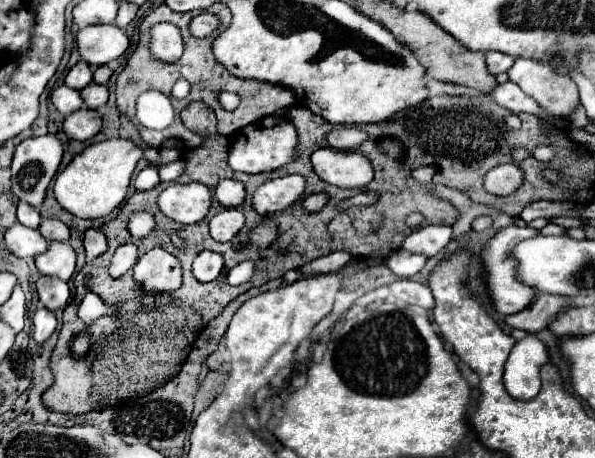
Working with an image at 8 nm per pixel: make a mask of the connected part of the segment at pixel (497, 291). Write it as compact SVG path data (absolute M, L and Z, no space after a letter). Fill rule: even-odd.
M506 226L502 228L500 232L496 232L484 246L482 254L480 254L480 262L482 262L482 268L484 268L484 282L486 282L486 288L488 288L488 294L490 294L490 300L492 300L492 306L496 312L508 316L508 314L516 314L520 310L524 310L536 296L536 290L534 288L526 288L524 284L520 284L514 274L516 274L516 260L512 258L512 248L530 238L530 236L538 236L538 230L532 230L528 226Z

